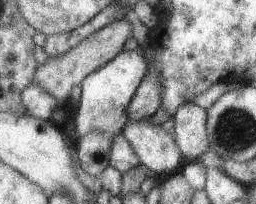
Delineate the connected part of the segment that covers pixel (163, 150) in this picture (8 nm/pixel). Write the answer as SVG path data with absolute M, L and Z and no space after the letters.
M150 118L128 119L121 135L129 142L141 164L154 176L171 175L181 167L181 153L174 136L154 124Z

